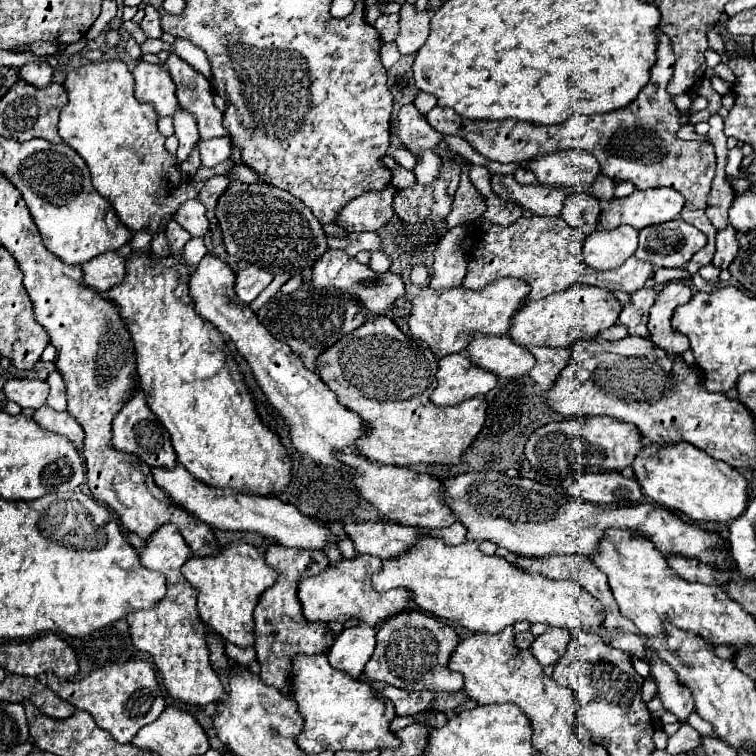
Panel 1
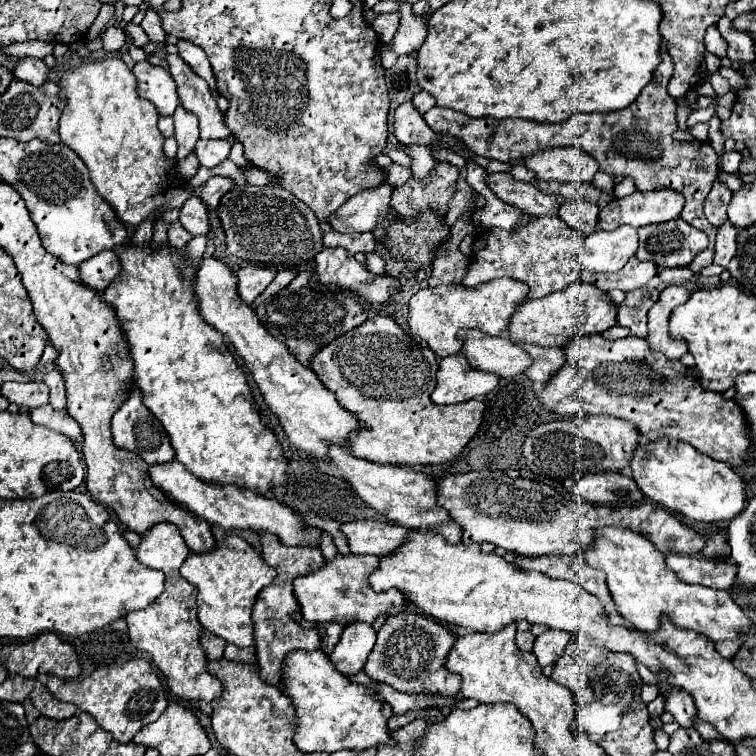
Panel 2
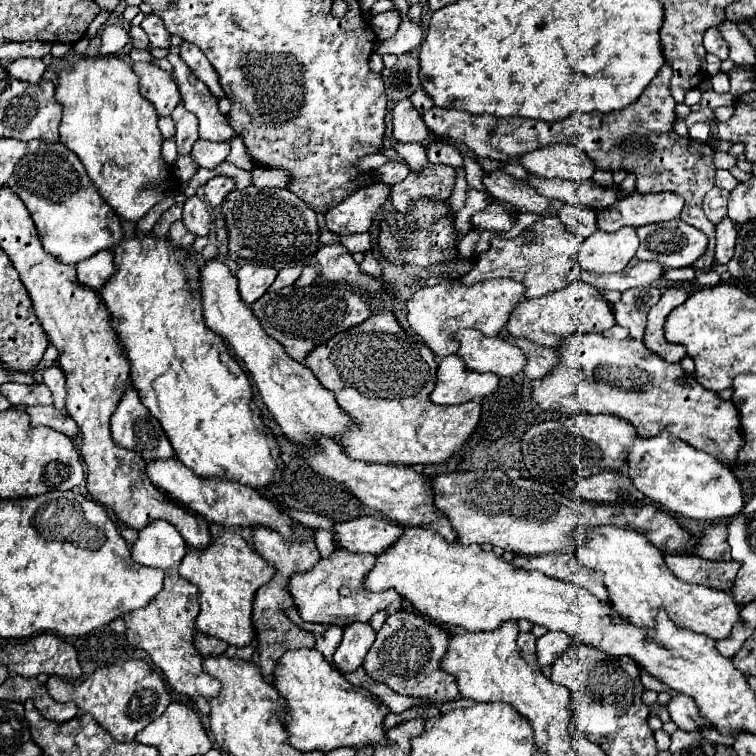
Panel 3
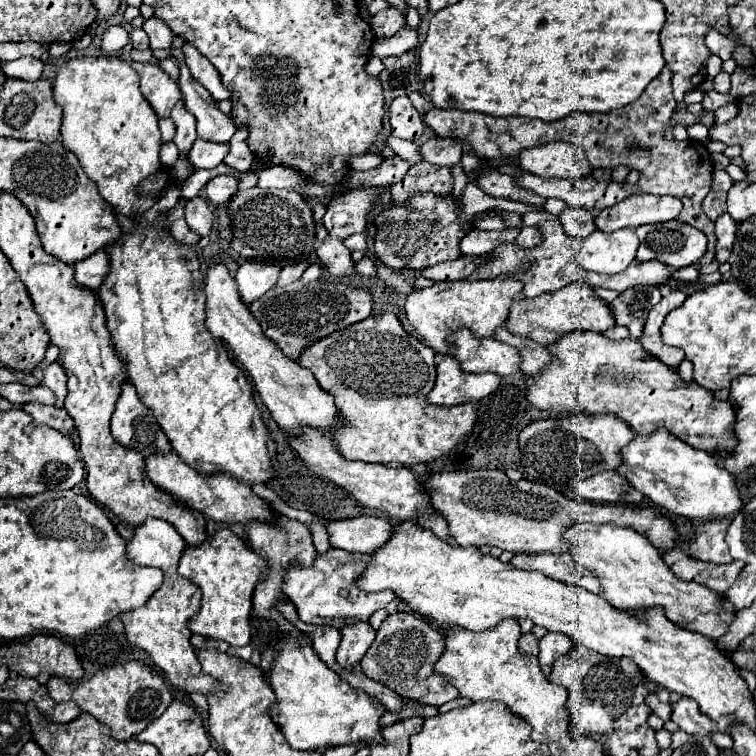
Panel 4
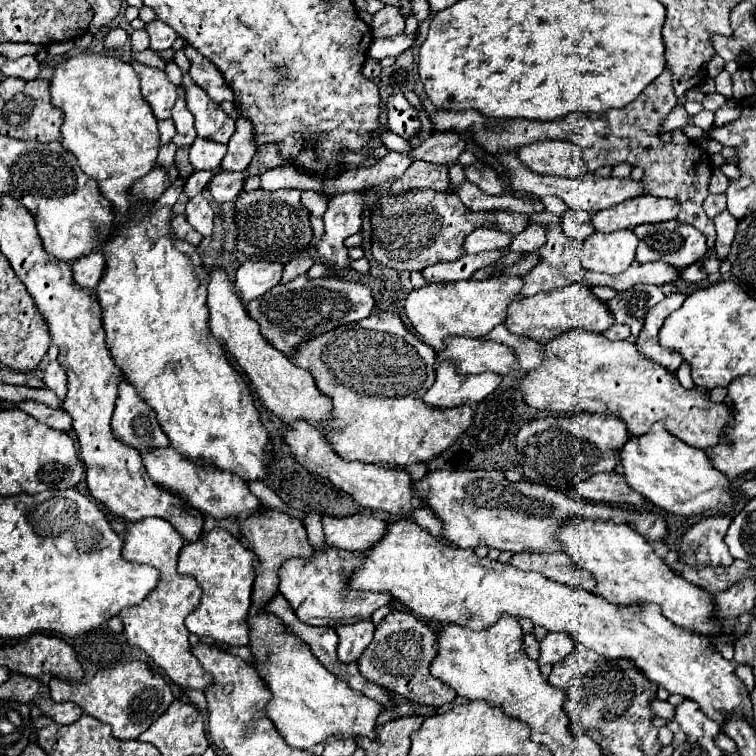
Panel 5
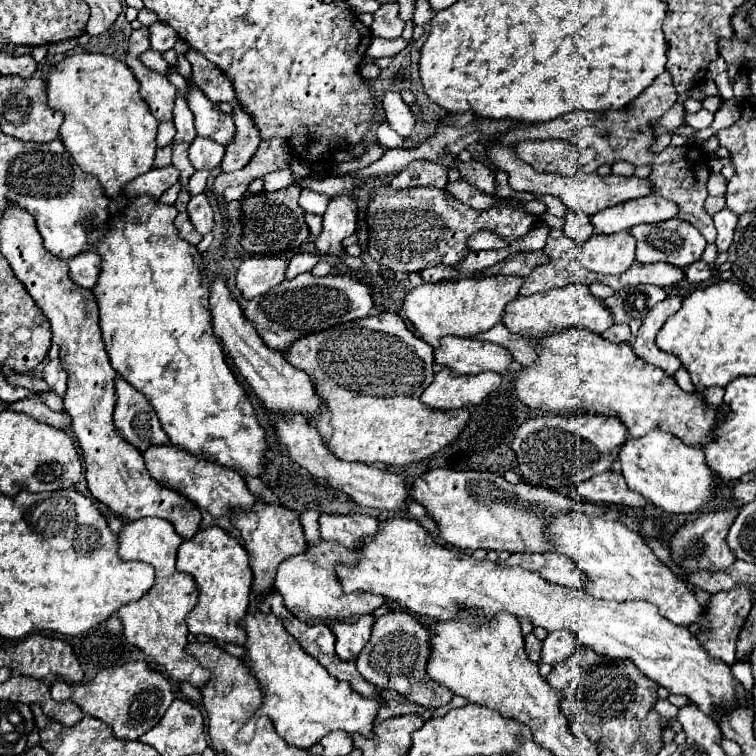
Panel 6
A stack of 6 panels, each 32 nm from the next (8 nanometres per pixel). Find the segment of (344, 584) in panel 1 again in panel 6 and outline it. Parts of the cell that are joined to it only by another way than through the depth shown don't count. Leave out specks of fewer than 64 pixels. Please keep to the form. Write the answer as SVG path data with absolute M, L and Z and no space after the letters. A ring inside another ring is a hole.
M322 540L320 544L310 546L310 552L306 552L306 556L292 556L278 566L276 590L284 596L286 608L306 624L356 622L358 616L372 614L376 608L380 608L386 602L384 596L376 596L370 592L346 594L342 590L340 578L336 574L336 566L338 564L354 566L358 564L358 560L360 560L358 552L342 548L340 544L328 544L326 540Z

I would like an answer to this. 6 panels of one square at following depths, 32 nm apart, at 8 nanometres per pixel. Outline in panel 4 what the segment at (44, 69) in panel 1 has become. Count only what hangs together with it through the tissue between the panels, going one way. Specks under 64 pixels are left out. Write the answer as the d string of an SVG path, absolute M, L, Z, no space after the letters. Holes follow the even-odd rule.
M26 56L26 58L18 58L14 62L4 62L2 70L10 78L18 78L18 80L26 80L26 82L36 82L36 80L40 80L44 64L38 58Z

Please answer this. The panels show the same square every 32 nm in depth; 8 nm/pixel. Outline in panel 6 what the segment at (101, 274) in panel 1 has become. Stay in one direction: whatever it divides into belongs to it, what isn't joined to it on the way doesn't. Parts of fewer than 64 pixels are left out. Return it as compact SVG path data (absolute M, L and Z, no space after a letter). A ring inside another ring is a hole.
M88 250L82 256L76 256L74 260L70 260L70 278L82 286L82 288L94 288L100 276L100 268L102 268L102 258L98 252Z

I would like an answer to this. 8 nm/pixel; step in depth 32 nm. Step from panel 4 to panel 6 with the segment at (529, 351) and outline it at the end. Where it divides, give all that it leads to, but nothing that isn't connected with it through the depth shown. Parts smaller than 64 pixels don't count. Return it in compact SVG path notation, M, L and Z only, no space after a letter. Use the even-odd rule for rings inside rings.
M496 324L490 332L486 332L484 336L476 336L476 338L488 340L488 342L496 342L496 344L508 348L508 352L514 356L514 360L522 368L530 368L538 360L538 354L534 350L534 342L532 340L526 340L524 336L518 336L518 334L508 332L504 324Z

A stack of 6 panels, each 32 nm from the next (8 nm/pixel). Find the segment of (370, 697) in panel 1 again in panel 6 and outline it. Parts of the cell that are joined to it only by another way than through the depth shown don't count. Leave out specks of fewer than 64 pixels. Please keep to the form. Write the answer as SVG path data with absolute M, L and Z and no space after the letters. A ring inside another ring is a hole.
M248 612L242 618L242 626L248 632L248 640L244 644L248 656L244 662L266 692L260 714L266 714L274 722L276 732L290 746L308 750L326 734L336 730L346 734L374 736L372 728L380 704L354 692L346 682L336 680L314 656L310 656L300 646L294 636L286 632L284 624L276 616L264 612Z

